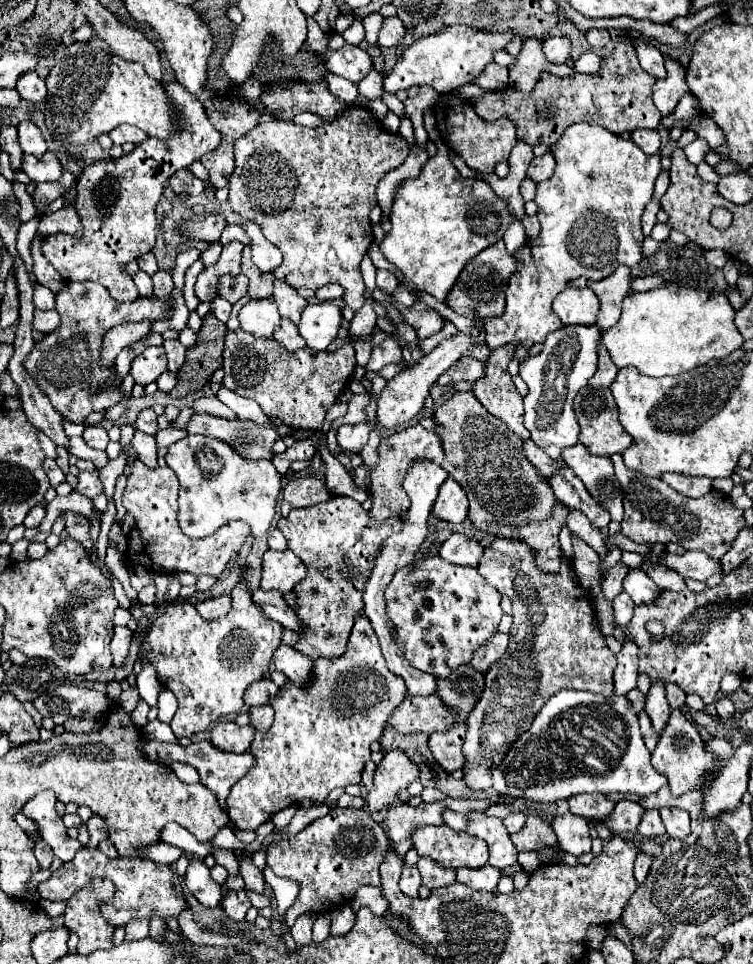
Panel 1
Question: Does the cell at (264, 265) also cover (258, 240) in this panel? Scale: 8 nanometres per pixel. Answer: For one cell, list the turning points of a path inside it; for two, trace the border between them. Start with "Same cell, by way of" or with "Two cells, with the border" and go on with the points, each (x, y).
Same cell, by way of (264, 248)

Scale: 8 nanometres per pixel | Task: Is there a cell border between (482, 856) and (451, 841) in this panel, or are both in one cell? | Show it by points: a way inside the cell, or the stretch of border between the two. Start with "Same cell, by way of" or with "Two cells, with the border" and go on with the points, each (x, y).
Same cell, by way of (464, 858)

